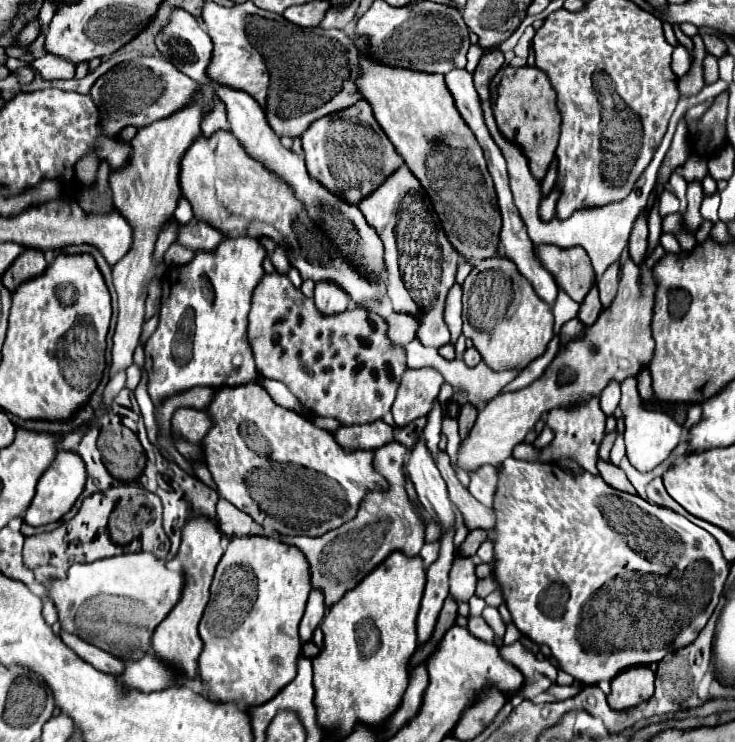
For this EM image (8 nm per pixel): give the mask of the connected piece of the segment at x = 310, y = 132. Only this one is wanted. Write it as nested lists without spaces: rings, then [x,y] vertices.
[[[367,100],[357,102],[353,108],[325,116],[313,122],[301,136],[305,150],[305,166],[313,180],[325,186],[329,192],[343,196],[349,204],[359,204],[373,190],[377,190],[387,176],[403,166],[401,156],[377,124]]]

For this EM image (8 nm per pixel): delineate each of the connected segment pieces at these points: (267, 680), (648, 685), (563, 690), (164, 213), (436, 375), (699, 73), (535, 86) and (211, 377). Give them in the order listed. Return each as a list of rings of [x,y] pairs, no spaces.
[[[261,536],[233,538],[229,542],[217,566],[211,584],[211,600],[199,624],[199,636],[205,644],[199,656],[199,678],[207,684],[215,702],[237,702],[243,708],[261,706],[293,680],[301,654],[297,628],[303,618],[309,592],[309,568],[305,564],[305,556],[301,556],[297,548],[289,548],[279,540],[265,540]]]
[[[629,668],[611,680],[611,694],[607,702],[613,710],[639,706],[653,696],[655,674],[651,668]]]
[[[553,684],[547,692],[553,694],[553,696],[557,696],[557,700],[567,700],[567,698],[573,698],[575,694],[579,694],[579,692],[581,692],[581,686],[579,686],[579,684],[571,684],[571,686]]]
[[[193,104],[193,108],[187,108],[185,112],[175,112],[165,120],[157,120],[141,128],[139,134],[131,140],[133,152],[129,164],[123,170],[109,176],[115,206],[133,228],[133,244],[129,252],[113,266],[113,284],[119,296],[119,318],[113,336],[111,374],[115,374],[121,368],[127,368],[133,362],[133,350],[139,342],[141,328],[145,322],[143,316],[145,316],[147,288],[153,278],[161,278],[165,272],[165,266],[153,260],[155,240],[163,224],[173,216],[177,202],[183,196],[179,186],[181,158],[201,134],[199,124],[201,124],[201,108]]]
[[[435,368],[407,370],[401,378],[397,398],[391,413],[395,426],[403,427],[419,417],[425,417],[435,404],[443,386],[443,376]]]
[[[701,36],[693,38],[693,62],[691,62],[691,70],[679,78],[679,92],[681,96],[693,96],[699,94],[705,86],[703,82],[703,58],[707,56],[707,50],[703,46]]]
[[[526,65],[515,68],[515,71],[511,66],[501,67],[491,78],[489,90],[491,90],[493,116],[495,116],[499,132],[509,140],[517,138],[517,144],[523,148],[529,160],[533,178],[543,180],[549,170],[549,164],[555,158],[555,148],[559,140],[559,124],[561,124],[561,116],[557,110],[557,96],[549,78],[543,72],[541,84],[539,84],[539,68],[537,67]]]
[[[249,236],[233,240],[225,238],[215,248],[215,252],[195,252],[193,262],[185,266],[167,268],[167,274],[161,278],[163,296],[159,310],[159,326],[145,342],[145,370],[147,376],[151,374],[147,380],[147,392],[151,396],[155,410],[161,406],[163,400],[195,386],[221,388],[221,386],[241,386],[259,380],[259,372],[253,360],[253,350],[247,342],[247,314],[251,308],[251,294],[265,274],[261,266],[263,258],[265,258],[265,248],[259,244],[259,240],[253,240]]]

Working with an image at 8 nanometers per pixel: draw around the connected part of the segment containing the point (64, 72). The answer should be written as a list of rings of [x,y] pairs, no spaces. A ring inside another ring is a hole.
[[[51,54],[37,58],[33,62],[33,68],[45,80],[67,80],[67,78],[73,78],[73,74],[75,74],[75,64],[59,58],[59,56],[51,56]]]

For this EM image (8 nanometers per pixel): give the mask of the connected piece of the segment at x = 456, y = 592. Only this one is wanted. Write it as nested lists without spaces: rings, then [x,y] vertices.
[[[455,556],[455,562],[453,562],[451,574],[449,574],[449,582],[451,582],[451,592],[449,594],[457,602],[467,602],[475,594],[475,584],[477,584],[473,560]]]

